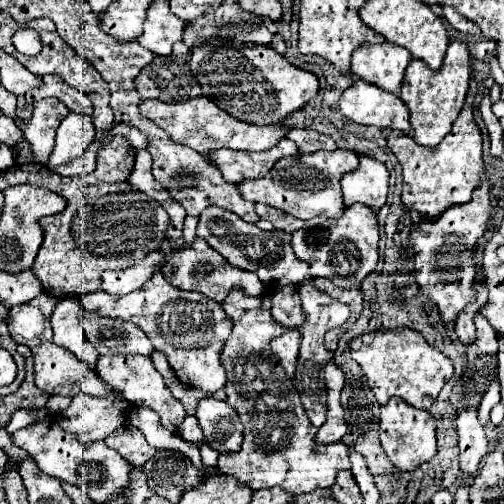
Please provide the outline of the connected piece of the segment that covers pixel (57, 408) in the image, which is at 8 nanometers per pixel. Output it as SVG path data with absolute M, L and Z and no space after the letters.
M51 396L47 402L47 408L55 413L60 413L68 408L71 398L64 396Z

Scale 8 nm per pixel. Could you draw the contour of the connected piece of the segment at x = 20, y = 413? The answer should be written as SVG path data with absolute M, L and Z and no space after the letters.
M17 410L7 426L7 431L12 435L15 431L32 424L34 416L28 410Z

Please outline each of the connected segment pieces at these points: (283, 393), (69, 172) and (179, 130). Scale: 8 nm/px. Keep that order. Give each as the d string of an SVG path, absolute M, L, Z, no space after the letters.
M231 292L231 296L227 296L227 300L223 302L223 308L225 308L227 316L233 320L233 332L221 354L221 362L227 370L225 394L227 394L227 404L231 404L237 410L239 418L245 426L245 432L243 432L241 450L219 454L217 468L223 474L233 476L239 482L247 484L251 490L279 486L285 492L299 496L305 492L331 488L335 484L337 472L351 470L349 448L343 442L335 442L335 444L327 444L327 446L315 444L313 436L315 436L317 428L307 420L305 410L299 400L299 392L295 390L293 382L287 378L279 360L275 360L275 356L271 354L271 348L269 348L269 342L285 332L283 324L275 322L271 316L271 292L263 292L263 296L257 296L257 298L243 296L243 292Z
M95 140L91 144L91 148L83 156L79 156L79 160L73 160L71 164L65 164L63 168L53 168L53 170L57 170L61 176L87 176L87 174L91 174L95 168L95 152L99 148L99 142L101 140Z
M197 96L185 102L161 102L161 100L141 100L139 112L155 122L159 128L163 128L173 142L185 144L205 156L209 150L217 148L233 148L233 150L251 150L261 152L267 148L273 148L281 138L287 136L289 126L283 122L269 124L269 126L255 126L241 120L231 118L227 112L223 112L217 104L213 104L207 96Z

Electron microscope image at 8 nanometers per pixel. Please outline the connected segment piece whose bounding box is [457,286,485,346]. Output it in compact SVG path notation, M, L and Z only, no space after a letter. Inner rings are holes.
M475 286L475 288L477 288L477 294L479 294L477 302L469 304L469 306L461 312L463 316L457 320L457 336L459 336L459 340L466 346L471 346L471 344L475 342L475 312L485 304L485 286ZM463 320L465 320L465 322L463 322Z

